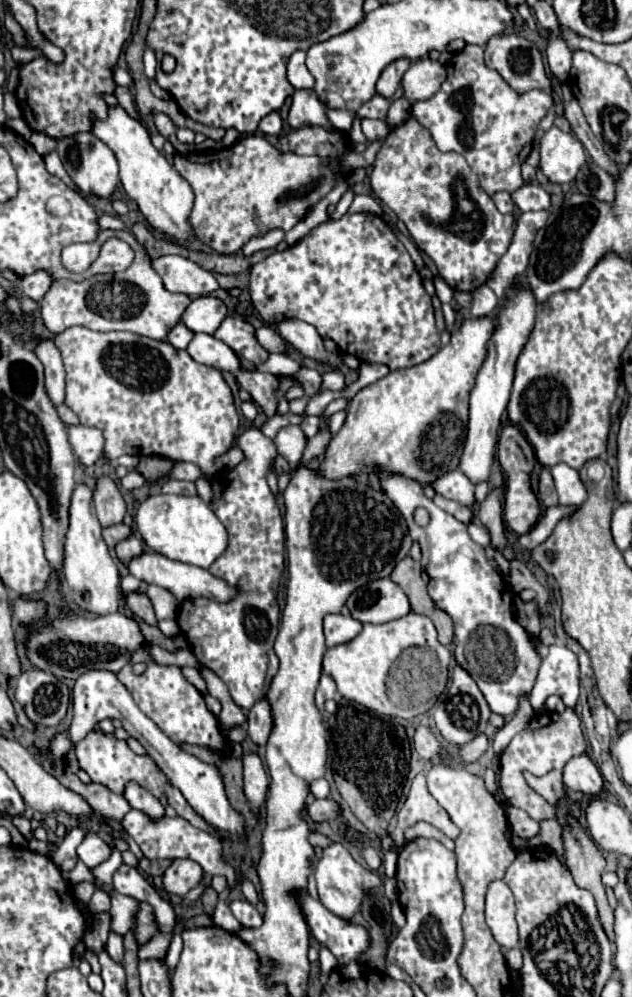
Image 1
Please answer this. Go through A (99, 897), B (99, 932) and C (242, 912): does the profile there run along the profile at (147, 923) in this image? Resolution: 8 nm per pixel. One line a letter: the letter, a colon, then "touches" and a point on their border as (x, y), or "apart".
A: apart
B: apart
C: apart

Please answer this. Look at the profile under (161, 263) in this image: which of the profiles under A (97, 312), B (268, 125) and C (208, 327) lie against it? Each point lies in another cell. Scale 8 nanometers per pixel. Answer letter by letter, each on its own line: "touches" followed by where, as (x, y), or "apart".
A: touches (164, 284)
B: apart
C: touches (201, 295)

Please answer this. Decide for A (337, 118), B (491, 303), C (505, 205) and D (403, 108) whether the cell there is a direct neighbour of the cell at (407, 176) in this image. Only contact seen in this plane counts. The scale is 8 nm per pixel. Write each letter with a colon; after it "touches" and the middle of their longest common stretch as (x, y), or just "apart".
A: apart
B: touches (478, 286)
C: touches (498, 209)
D: touches (402, 122)

